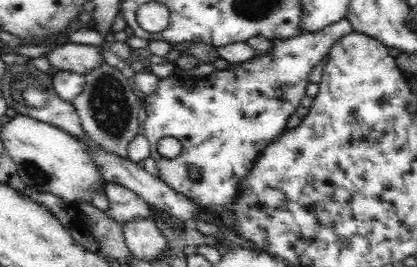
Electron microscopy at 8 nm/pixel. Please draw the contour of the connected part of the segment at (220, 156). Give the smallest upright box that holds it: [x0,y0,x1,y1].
[142,17,353,209]

